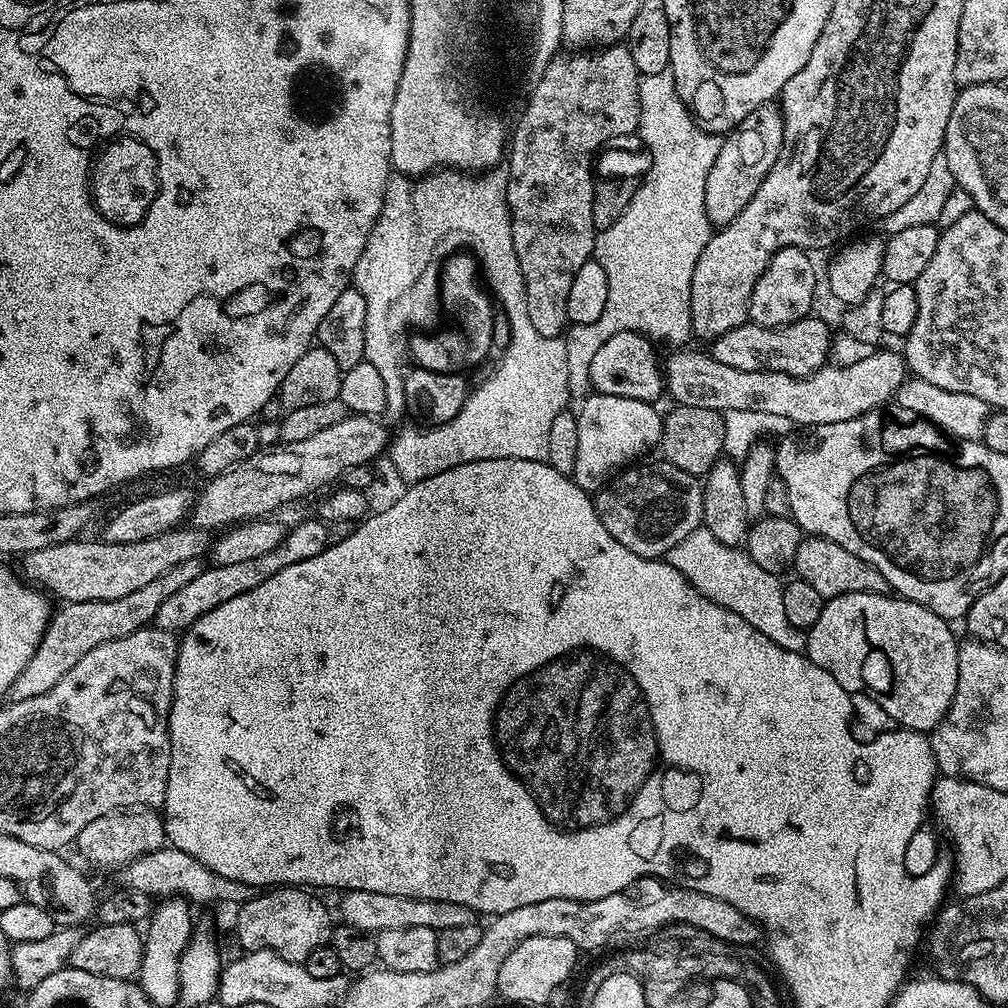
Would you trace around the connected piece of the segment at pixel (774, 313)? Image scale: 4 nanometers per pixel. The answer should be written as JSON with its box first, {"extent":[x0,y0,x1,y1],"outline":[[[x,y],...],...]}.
{"extent":[748,248,816,328],"outline":[[[783,248],[768,258],[762,278],[754,286],[748,299],[749,321],[767,328],[781,328],[798,322],[813,311],[812,299],[816,296],[816,268],[803,248]]]}

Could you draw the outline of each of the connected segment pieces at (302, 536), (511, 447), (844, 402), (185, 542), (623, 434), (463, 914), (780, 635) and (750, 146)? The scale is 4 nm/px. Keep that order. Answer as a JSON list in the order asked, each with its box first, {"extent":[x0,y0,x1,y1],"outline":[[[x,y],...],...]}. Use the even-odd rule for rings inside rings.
[{"extent":[154,518,328,634],"outline":[[[319,518],[304,520],[301,524],[296,524],[293,528],[289,527],[284,534],[284,541],[268,554],[262,554],[262,558],[250,558],[250,562],[234,562],[234,566],[215,566],[205,567],[194,582],[186,582],[178,594],[170,594],[166,602],[156,612],[154,621],[155,627],[166,630],[173,634],[181,630],[187,630],[202,614],[222,606],[222,602],[230,602],[230,598],[238,598],[238,594],[246,594],[246,590],[254,590],[254,586],[262,586],[266,578],[274,578],[278,570],[286,570],[286,566],[294,566],[294,562],[302,562],[306,558],[314,558],[322,554],[322,550],[328,548],[328,524]]]},{"extent":[352,170,570,484],"outline":[[[437,170],[423,178],[409,178],[399,174],[393,175],[386,186],[386,194],[382,202],[382,210],[374,222],[374,226],[368,235],[366,246],[362,250],[362,258],[358,258],[358,266],[352,275],[352,284],[360,291],[362,298],[366,298],[366,346],[364,347],[364,359],[370,365],[378,369],[379,376],[382,377],[382,383],[386,386],[387,411],[400,412],[406,408],[404,398],[404,376],[400,372],[400,351],[405,351],[406,341],[409,339],[412,330],[432,330],[437,327],[436,324],[442,320],[442,305],[440,303],[440,282],[442,279],[442,269],[445,260],[457,255],[461,250],[471,250],[475,259],[478,261],[482,273],[483,283],[487,291],[494,297],[495,303],[504,311],[504,316],[508,319],[508,332],[512,337],[508,340],[508,349],[504,352],[504,357],[500,360],[500,365],[496,368],[496,373],[481,386],[480,389],[473,391],[469,395],[461,412],[450,421],[446,421],[442,426],[429,426],[430,428],[408,428],[405,432],[400,432],[391,437],[390,443],[386,449],[386,456],[392,459],[392,468],[408,484],[417,484],[420,480],[430,478],[434,474],[442,474],[454,466],[462,466],[466,462],[478,462],[479,460],[489,460],[490,458],[522,458],[523,460],[543,460],[547,461],[546,437],[550,434],[550,425],[554,418],[558,418],[560,412],[569,407],[570,397],[568,395],[568,383],[566,382],[566,342],[563,338],[555,336],[554,338],[542,338],[538,330],[534,330],[534,325],[530,323],[530,314],[526,314],[526,290],[524,289],[524,279],[522,270],[518,266],[518,254],[514,254],[514,238],[512,237],[512,219],[510,210],[506,202],[506,186],[508,185],[508,174],[504,170],[488,170],[475,180],[475,175],[465,174],[460,170]]]},{"extent":[662,350,906,426],"outline":[[[873,350],[870,358],[862,358],[862,362],[825,366],[809,376],[734,370],[734,366],[722,366],[707,351],[688,351],[673,351],[673,356],[662,364],[664,387],[676,404],[702,406],[721,414],[730,410],[762,410],[786,418],[792,426],[846,422],[883,409],[883,404],[897,395],[906,379],[906,365],[899,351]]]},{"extent":[19,526,214,604],"outline":[[[181,526],[142,542],[107,544],[102,538],[84,539],[46,546],[46,550],[34,550],[26,554],[19,561],[23,579],[29,585],[39,586],[49,597],[57,596],[64,604],[126,598],[126,594],[142,590],[146,582],[162,578],[166,570],[187,560],[203,557],[211,549],[214,536],[206,529]]]},{"extent":[571,392,664,494],"outline":[[[597,392],[589,395],[581,404],[584,405],[578,408],[576,417],[578,462],[571,477],[583,492],[592,494],[604,487],[609,474],[639,461],[636,459],[643,452],[659,445],[660,435],[664,432],[664,421],[661,413],[656,413],[652,409],[655,407],[647,400],[618,398],[614,394]]]},{"extent":[340,890,474,934],"outline":[[[354,890],[341,895],[340,912],[343,923],[369,934],[382,930],[402,930],[406,926],[427,926],[429,930],[441,932],[454,926],[473,923],[474,913],[458,902],[438,902],[430,898],[406,898],[398,894],[374,894],[370,890]]]},{"extent":[666,526,807,652],"outline":[[[701,526],[695,528],[686,538],[682,538],[682,542],[678,542],[678,546],[670,546],[666,559],[668,564],[674,566],[674,570],[678,570],[678,574],[687,578],[705,598],[738,614],[746,622],[750,622],[750,626],[754,626],[763,636],[770,638],[778,646],[782,646],[782,650],[804,652],[807,649],[807,635],[801,629],[792,628],[790,622],[786,622],[786,609],[782,606],[784,584],[780,580],[781,577],[775,572],[762,570],[762,566],[758,566],[758,562],[750,559],[747,551],[741,550],[739,547],[723,545],[717,538],[714,538],[710,530]]]},{"extent":[706,102,784,229],"outline":[[[776,102],[750,110],[740,125],[723,137],[722,150],[718,150],[718,158],[714,158],[710,174],[706,174],[706,218],[713,229],[725,228],[734,222],[734,218],[738,218],[738,214],[742,214],[742,210],[746,210],[746,202],[754,198],[758,186],[766,182],[766,174],[770,174],[774,162],[778,162],[783,137],[784,116]]]}]

